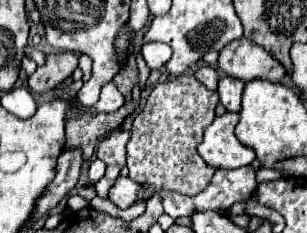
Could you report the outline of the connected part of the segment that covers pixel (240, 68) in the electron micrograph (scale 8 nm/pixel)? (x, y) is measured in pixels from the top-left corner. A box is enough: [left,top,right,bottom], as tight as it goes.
[218,38,286,82]

